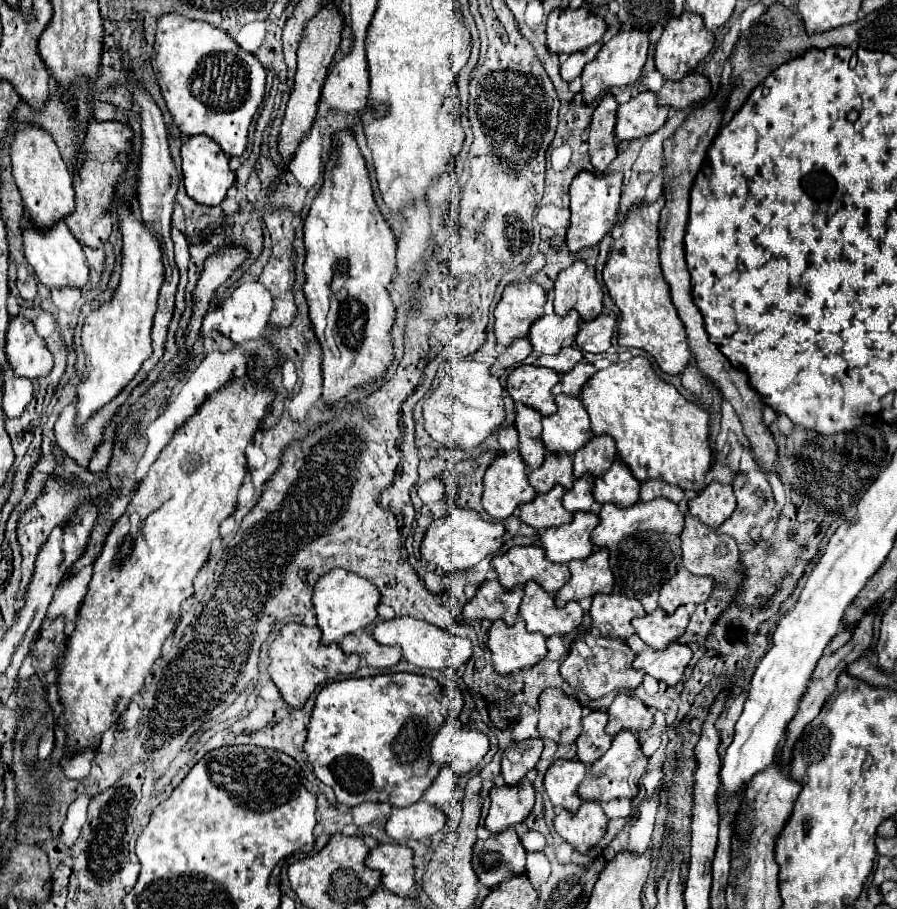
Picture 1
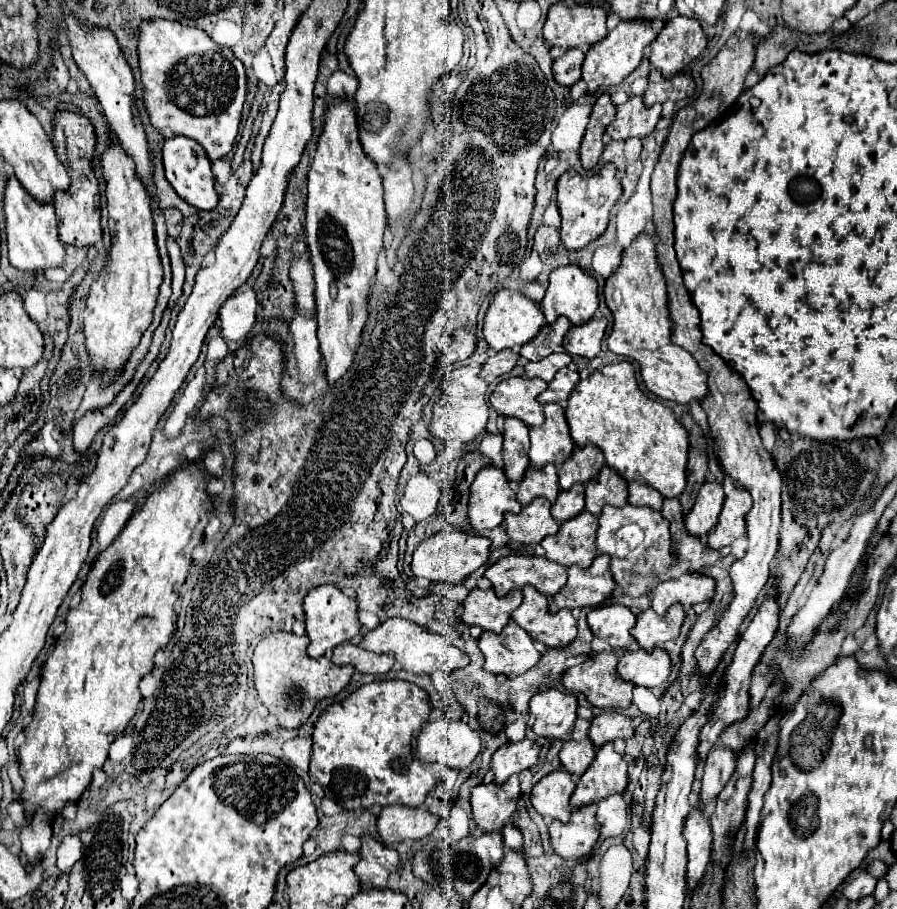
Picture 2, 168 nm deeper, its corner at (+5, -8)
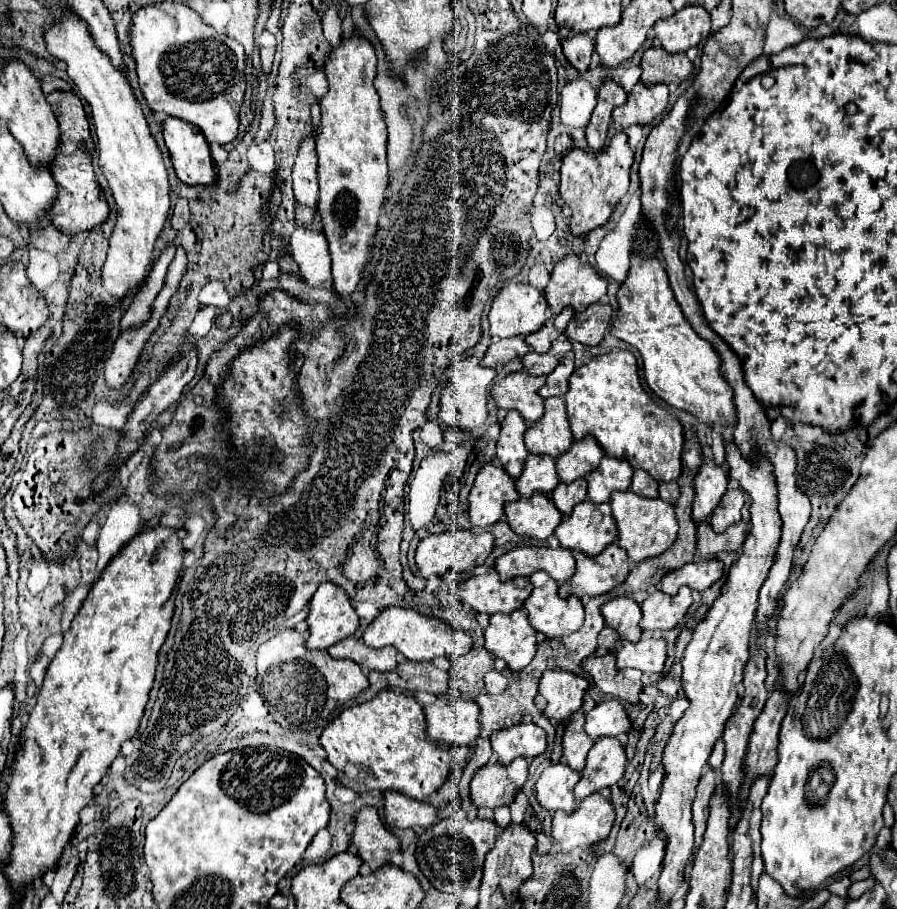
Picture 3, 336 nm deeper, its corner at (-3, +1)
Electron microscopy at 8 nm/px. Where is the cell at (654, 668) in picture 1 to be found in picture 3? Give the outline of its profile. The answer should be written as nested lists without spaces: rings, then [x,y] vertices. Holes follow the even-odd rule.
[[[662,637],[640,639],[638,643],[618,639],[612,653],[618,669],[634,667],[644,673],[660,673],[666,661],[666,641]]]

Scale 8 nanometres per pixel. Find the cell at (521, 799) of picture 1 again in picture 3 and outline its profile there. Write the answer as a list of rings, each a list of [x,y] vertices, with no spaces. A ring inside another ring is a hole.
[[[524,757],[514,759],[510,765],[486,763],[476,771],[470,781],[470,799],[476,807],[502,807],[510,805],[528,777],[528,763]]]

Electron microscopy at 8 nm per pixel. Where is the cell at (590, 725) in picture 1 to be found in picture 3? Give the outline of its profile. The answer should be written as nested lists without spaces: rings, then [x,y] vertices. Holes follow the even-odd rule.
[[[576,711],[566,723],[562,737],[562,755],[566,763],[572,769],[582,771],[586,763],[586,753],[590,751],[592,745],[594,741],[584,733],[584,711]]]

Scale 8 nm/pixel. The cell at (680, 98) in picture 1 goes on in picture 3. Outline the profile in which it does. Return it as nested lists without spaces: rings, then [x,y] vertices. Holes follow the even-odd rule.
[[[650,47],[642,55],[642,77],[640,81],[644,85],[654,85],[658,81],[662,83],[682,83],[692,75],[692,61],[686,57],[686,53],[666,53],[662,47]]]

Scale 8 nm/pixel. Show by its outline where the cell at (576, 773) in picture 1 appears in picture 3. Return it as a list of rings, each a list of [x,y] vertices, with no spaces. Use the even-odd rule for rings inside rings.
[[[556,763],[546,767],[540,779],[536,781],[536,799],[540,807],[548,811],[562,809],[566,813],[572,813],[578,807],[572,793],[578,779],[580,773],[570,769],[566,763]]]

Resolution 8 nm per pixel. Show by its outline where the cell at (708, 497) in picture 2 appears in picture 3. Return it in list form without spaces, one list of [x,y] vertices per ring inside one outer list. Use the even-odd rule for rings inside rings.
[[[702,463],[694,477],[694,503],[692,503],[692,519],[694,521],[706,521],[714,507],[720,503],[722,493],[728,487],[728,477],[722,467],[714,467],[708,463]]]

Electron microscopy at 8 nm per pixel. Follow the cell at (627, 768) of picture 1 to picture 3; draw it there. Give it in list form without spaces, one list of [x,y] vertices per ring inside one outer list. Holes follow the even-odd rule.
[[[604,737],[598,739],[586,757],[586,767],[582,769],[582,777],[574,787],[574,797],[582,801],[590,793],[600,791],[602,787],[612,787],[624,775],[626,753],[618,739]]]

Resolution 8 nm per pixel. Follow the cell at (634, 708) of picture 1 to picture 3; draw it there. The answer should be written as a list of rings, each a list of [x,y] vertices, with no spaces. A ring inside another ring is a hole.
[[[616,699],[602,701],[590,713],[586,713],[584,731],[590,739],[616,737],[620,733],[628,733],[630,729],[632,729],[632,723],[628,719],[628,713],[624,705]]]

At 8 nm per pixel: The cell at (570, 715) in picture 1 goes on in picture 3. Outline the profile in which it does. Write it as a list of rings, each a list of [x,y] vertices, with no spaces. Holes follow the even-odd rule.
[[[546,671],[540,679],[540,693],[548,705],[544,715],[556,723],[566,723],[574,711],[582,707],[582,697],[588,681],[580,675],[566,671]]]

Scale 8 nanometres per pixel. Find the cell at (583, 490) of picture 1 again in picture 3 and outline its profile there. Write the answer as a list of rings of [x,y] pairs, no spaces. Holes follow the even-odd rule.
[[[578,479],[572,483],[558,483],[552,491],[552,501],[560,513],[570,515],[576,503],[586,501],[586,479]]]

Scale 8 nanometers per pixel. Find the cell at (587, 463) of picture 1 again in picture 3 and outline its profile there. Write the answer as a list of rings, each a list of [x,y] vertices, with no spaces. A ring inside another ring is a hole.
[[[584,437],[580,441],[574,441],[574,445],[562,453],[562,457],[556,459],[556,473],[562,483],[570,483],[578,477],[586,477],[590,471],[594,471],[604,457],[604,451],[598,447],[598,441],[594,437]]]

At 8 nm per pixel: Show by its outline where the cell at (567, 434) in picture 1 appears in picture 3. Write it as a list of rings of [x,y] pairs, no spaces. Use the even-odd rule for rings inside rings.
[[[550,397],[544,401],[544,415],[524,433],[526,449],[532,455],[550,455],[556,459],[570,449],[574,437],[564,407],[562,397]]]

